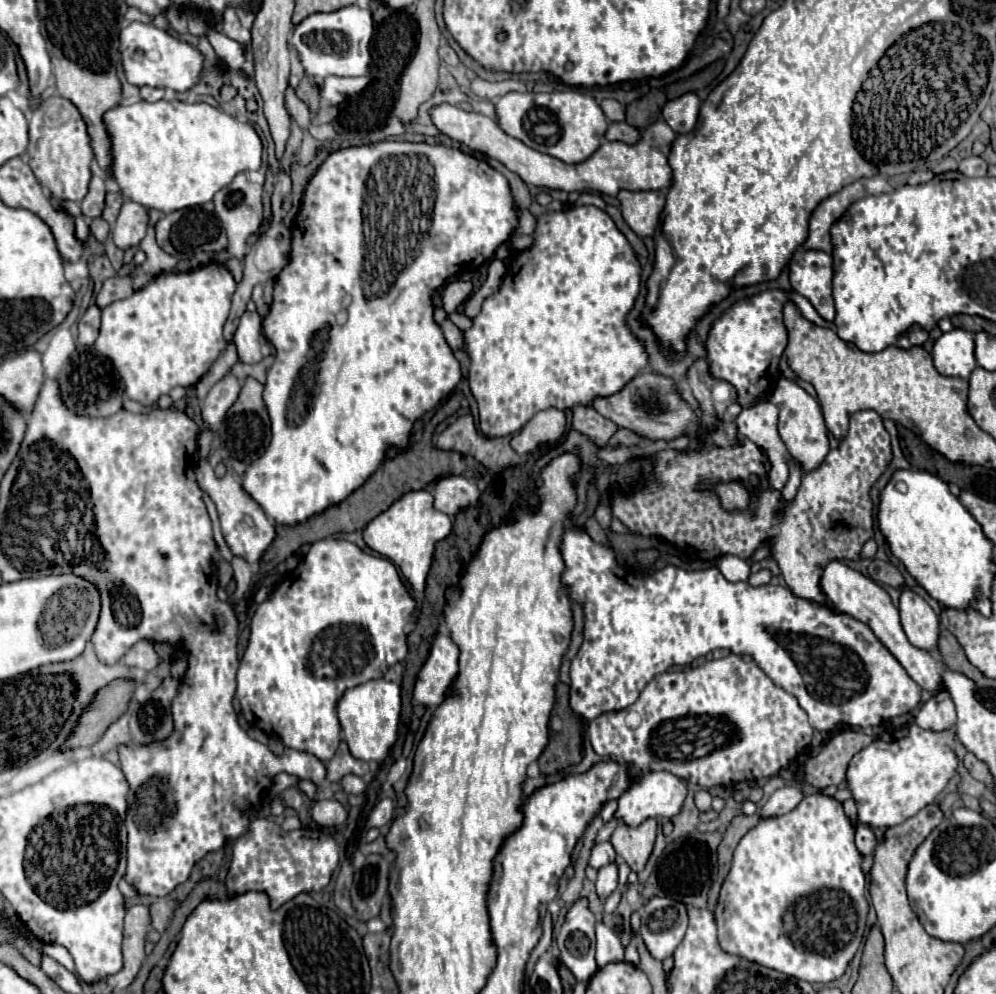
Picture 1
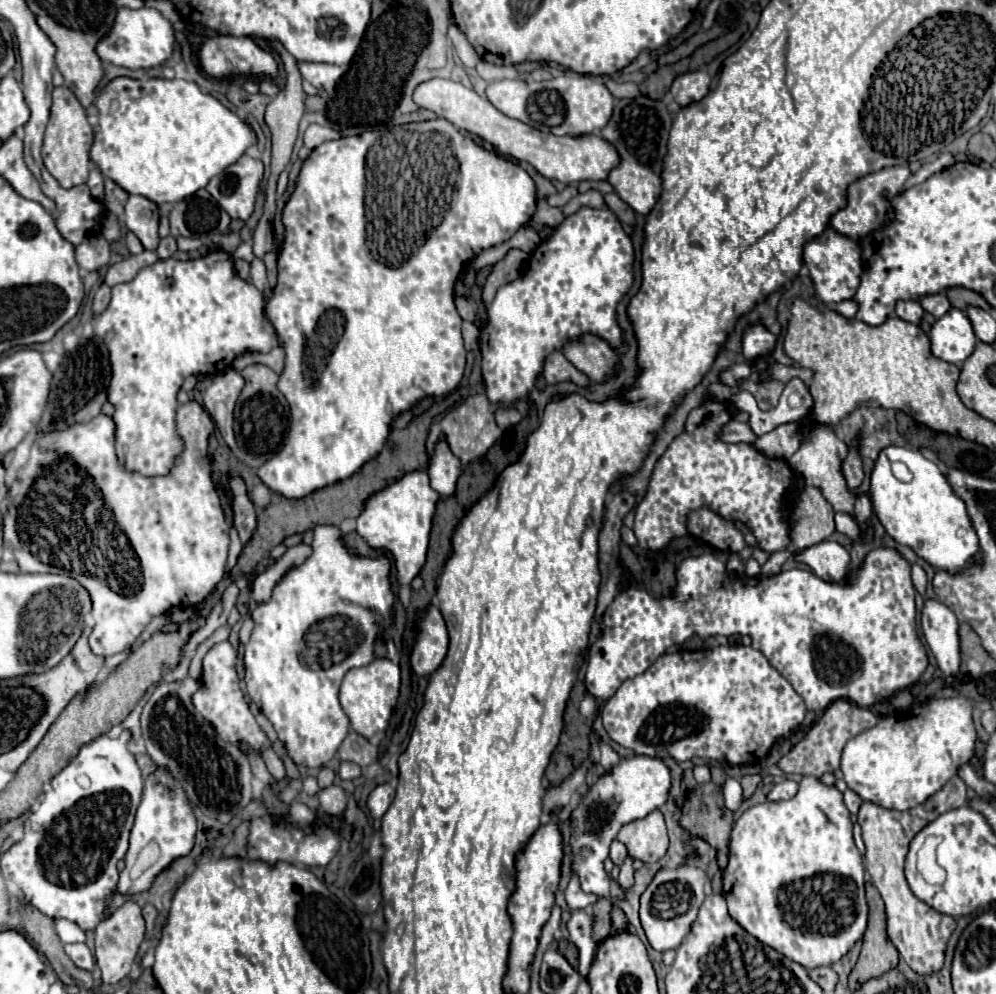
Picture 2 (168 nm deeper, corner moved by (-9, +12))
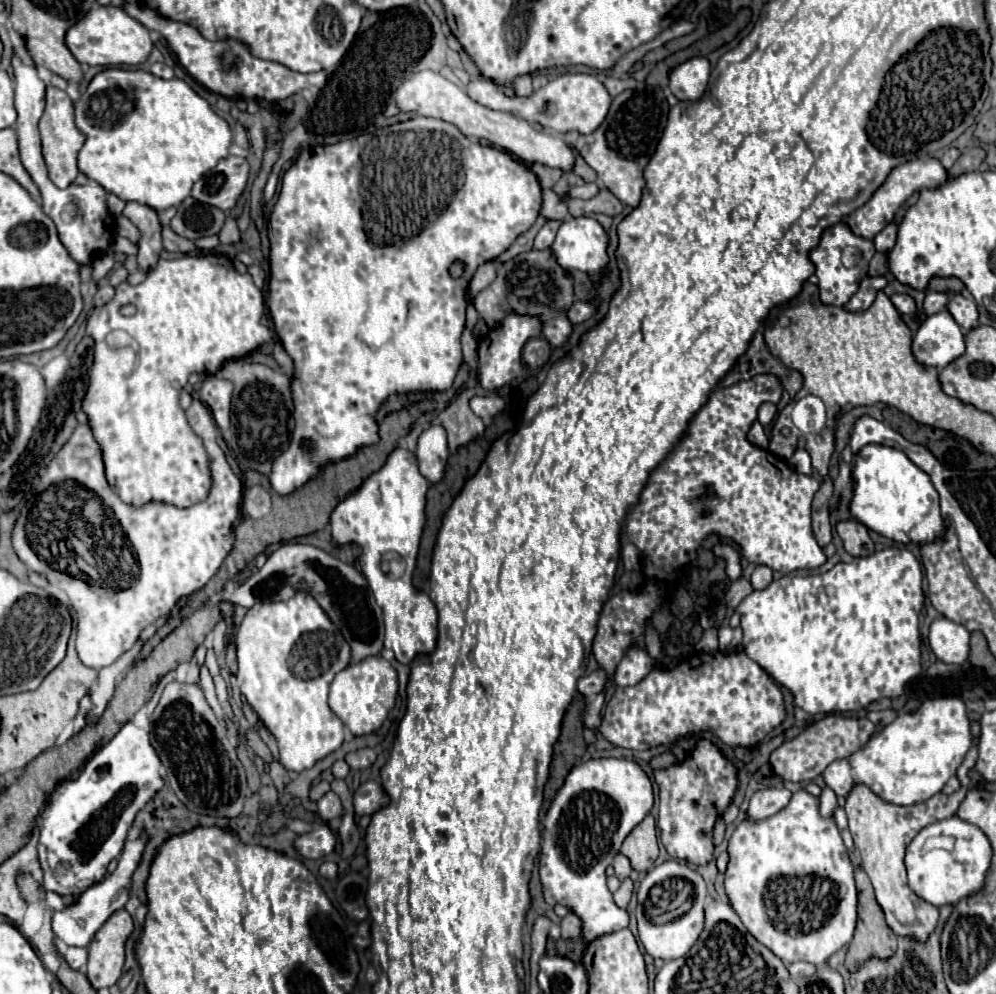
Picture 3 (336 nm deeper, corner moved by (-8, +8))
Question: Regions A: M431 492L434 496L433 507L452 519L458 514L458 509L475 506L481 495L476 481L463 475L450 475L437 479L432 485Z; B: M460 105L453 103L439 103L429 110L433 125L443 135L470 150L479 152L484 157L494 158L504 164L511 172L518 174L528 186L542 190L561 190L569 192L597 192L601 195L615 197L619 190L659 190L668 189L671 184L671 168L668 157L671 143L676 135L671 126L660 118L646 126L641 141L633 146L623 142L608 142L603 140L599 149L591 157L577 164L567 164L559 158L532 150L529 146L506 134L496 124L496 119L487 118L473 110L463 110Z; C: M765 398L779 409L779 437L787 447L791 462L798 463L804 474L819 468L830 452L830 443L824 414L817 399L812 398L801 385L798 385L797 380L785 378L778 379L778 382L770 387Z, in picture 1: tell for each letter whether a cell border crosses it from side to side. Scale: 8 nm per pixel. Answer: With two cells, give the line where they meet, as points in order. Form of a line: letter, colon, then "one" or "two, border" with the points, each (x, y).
A: one
B: one
C: one

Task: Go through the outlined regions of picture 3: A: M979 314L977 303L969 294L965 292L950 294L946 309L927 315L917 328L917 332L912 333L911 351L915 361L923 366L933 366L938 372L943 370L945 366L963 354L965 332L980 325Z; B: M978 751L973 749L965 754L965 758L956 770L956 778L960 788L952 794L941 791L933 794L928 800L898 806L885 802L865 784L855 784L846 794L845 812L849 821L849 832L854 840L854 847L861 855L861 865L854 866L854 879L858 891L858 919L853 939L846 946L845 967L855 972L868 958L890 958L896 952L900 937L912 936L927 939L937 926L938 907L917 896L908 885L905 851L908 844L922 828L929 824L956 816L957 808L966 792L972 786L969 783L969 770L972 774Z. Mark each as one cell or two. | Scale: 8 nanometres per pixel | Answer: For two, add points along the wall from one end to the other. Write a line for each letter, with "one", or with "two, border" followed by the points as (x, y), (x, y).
A: two, border (945, 309), (954, 320), (965, 331)
B: two, border (861, 864), (861, 867), (870, 879), (875, 899), (883, 912), (886, 923), (899, 937)

